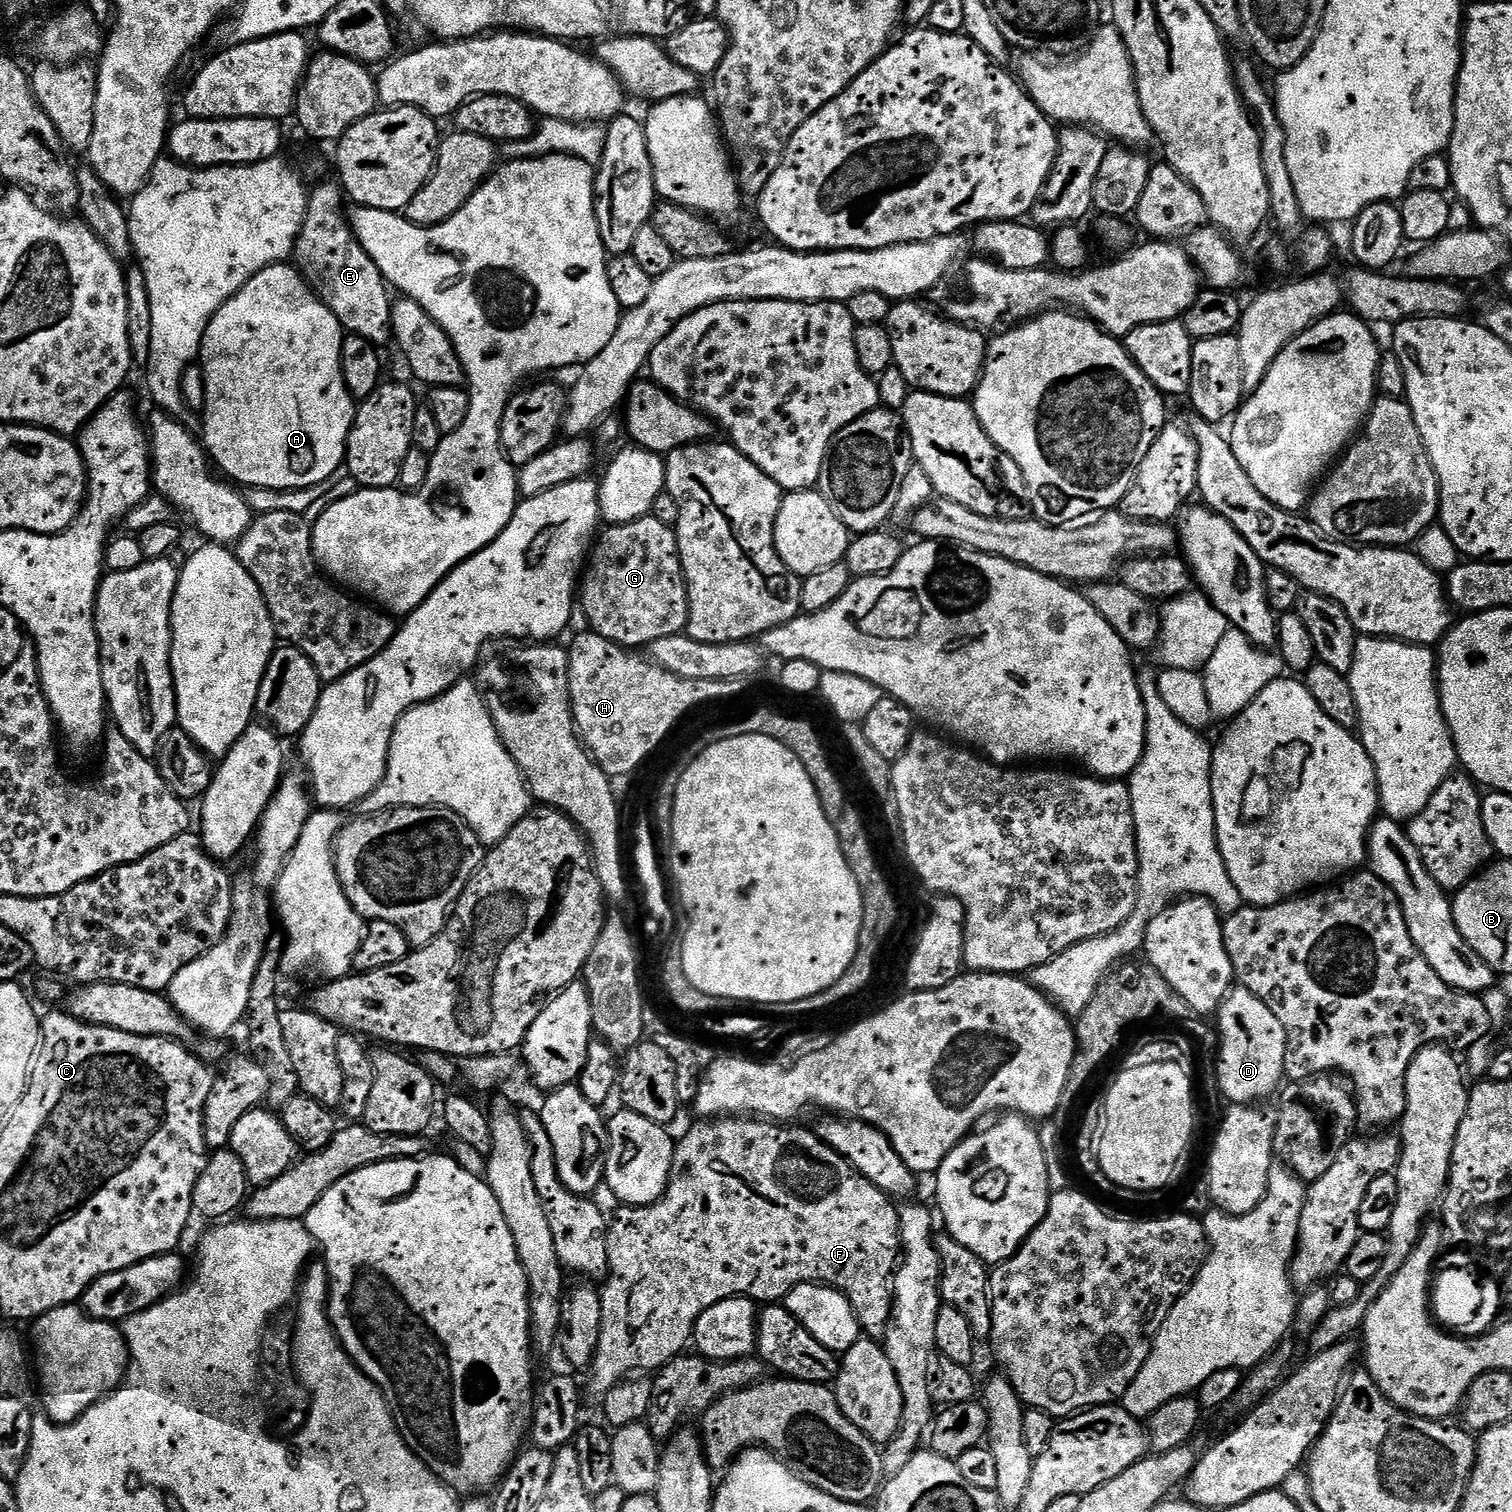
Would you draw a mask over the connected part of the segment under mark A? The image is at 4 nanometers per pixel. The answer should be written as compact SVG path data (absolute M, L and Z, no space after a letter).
M288 262L271 264L270 267L254 274L254 278L250 278L250 282L246 282L246 286L242 286L242 290L238 290L235 296L231 296L218 310L218 314L210 318L210 326L206 326L206 334L202 338L198 357L206 378L206 402L202 413L202 433L204 432L202 443L207 455L214 461L215 467L217 469L220 467L219 471L229 481L237 485L249 484L252 488L269 488L272 492L288 492L291 488L312 488L315 484L327 485L341 471L346 460L352 419L355 418L357 410L354 397L349 394L340 369L340 351L345 335L338 318L318 299L308 281L301 276L300 269Z

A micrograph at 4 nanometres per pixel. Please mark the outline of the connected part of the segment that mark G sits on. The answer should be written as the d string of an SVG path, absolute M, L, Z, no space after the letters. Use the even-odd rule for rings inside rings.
M650 514L644 516L641 520L635 520L629 524L614 524L605 527L599 533L598 539L595 541L594 547L591 549L586 561L586 567L583 569L582 583L578 588L578 603L585 610L591 631L602 634L602 638L612 640L615 644L623 644L629 650L640 650L643 649L643 644L644 647L651 646L651 644L658 642L662 638L681 635L688 626L688 584L684 581L684 567L680 561L676 529L658 522L658 518L654 518Z

